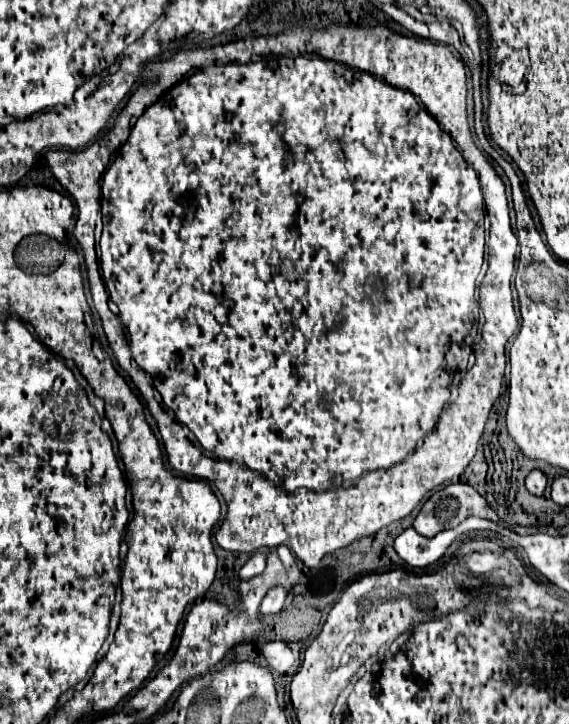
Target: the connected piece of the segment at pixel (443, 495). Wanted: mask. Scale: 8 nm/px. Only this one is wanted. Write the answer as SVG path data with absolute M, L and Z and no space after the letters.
M450 484L430 496L416 516L414 528L426 538L434 538L442 530L456 528L468 516L504 524L470 484Z

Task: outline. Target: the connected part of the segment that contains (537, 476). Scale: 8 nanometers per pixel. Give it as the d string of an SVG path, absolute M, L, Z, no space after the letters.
M532 470L532 472L528 474L528 478L526 478L526 488L528 488L530 494L534 494L534 496L542 496L544 490L546 490L546 484L548 484L548 478L546 478L546 474L540 472L540 470Z

